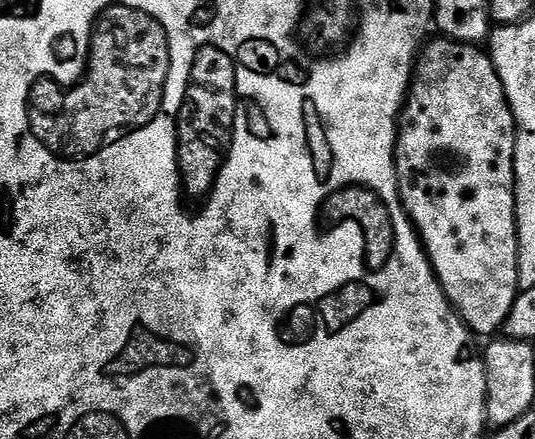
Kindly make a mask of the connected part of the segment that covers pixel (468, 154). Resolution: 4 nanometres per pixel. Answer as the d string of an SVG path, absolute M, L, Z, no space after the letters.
M448 39L430 40L420 50L417 64L413 70L413 79L409 83L409 95L405 99L405 107L401 111L397 127L397 186L401 192L401 206L412 221L421 246L436 275L438 283L443 287L453 310L460 315L469 332L478 338L492 338L502 332L507 315L511 315L511 307L519 292L517 284L517 204L515 203L515 143L517 142L517 124L509 106L507 95L503 91L503 83L493 66L492 56L484 48L475 45L461 45L458 41Z

